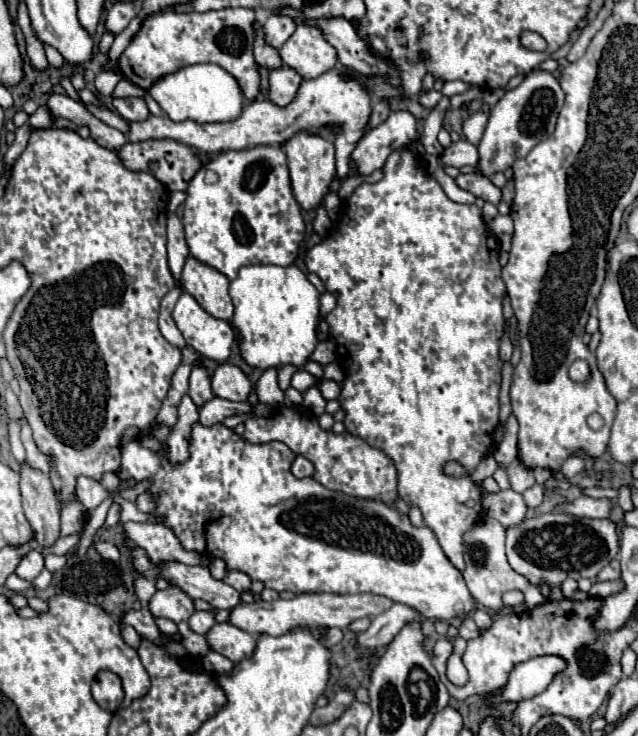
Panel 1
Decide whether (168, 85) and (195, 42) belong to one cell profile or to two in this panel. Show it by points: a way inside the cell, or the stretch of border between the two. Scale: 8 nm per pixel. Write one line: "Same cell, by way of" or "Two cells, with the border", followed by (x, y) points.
Two cells, with the border (149, 89), (155, 85), (155, 82), (158, 82), (159, 78), (163, 78), (167, 74), (174, 74), (177, 70), (185, 68), (185, 66), (206, 63)

